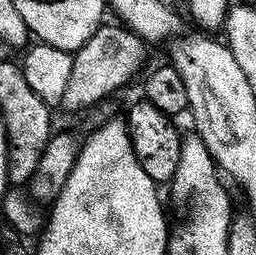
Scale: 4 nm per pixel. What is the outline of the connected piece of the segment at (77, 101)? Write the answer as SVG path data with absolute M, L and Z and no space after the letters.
M102 25L89 38L73 57L71 78L67 80L67 90L63 92L60 106L69 111L85 111L96 105L100 99L105 99L116 87L121 87L137 71L137 66L145 59L147 44L134 31L124 25L109 27Z

